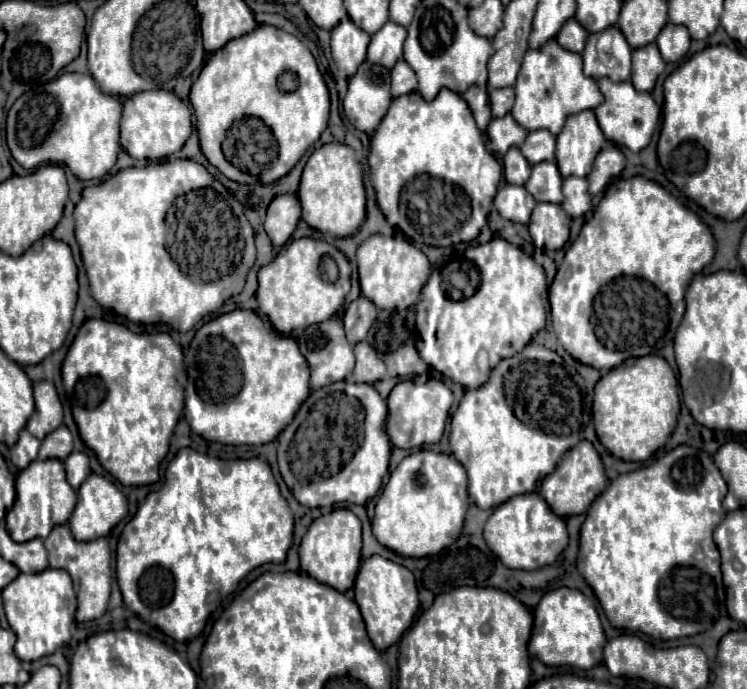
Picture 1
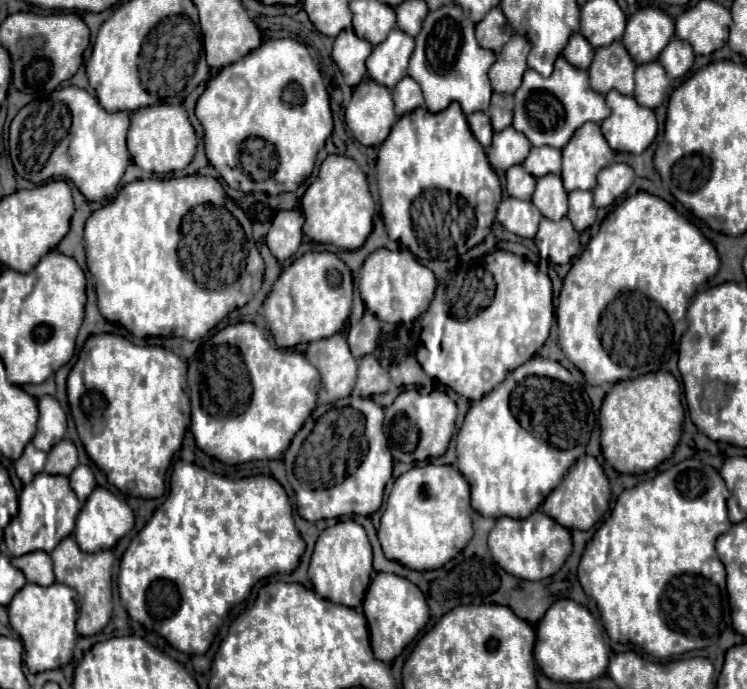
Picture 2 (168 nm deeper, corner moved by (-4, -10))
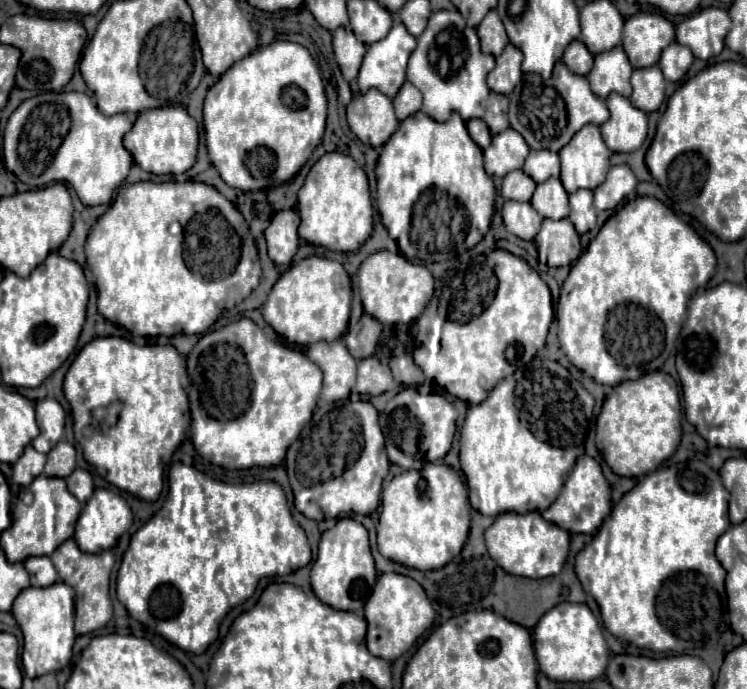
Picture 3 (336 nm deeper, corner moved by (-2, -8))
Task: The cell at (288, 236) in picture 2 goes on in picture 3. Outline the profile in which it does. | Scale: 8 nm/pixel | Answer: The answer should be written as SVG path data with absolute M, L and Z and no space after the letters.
M296 210L276 212L270 226L266 228L268 256L278 266L288 266L298 250L298 224L300 216Z

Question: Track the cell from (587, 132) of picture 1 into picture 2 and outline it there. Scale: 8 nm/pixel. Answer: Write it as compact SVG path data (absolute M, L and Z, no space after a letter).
M586 122L562 148L562 182L568 192L592 190L602 168L612 164L614 150L606 144L600 124Z

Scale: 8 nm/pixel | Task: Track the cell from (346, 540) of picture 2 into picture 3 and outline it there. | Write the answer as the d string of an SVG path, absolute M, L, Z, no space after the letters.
M344 518L338 520L334 528L322 534L318 546L318 558L310 572L310 584L318 600L322 600L324 604L336 610L362 612L366 600L372 594L372 586L376 584L376 578L378 574L368 544L368 530L360 522L352 518Z

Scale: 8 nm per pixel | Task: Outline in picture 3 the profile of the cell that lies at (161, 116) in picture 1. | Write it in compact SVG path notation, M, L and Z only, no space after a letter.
M182 106L144 110L144 112L138 114L138 118L134 122L134 128L124 136L124 148L132 154L134 162L150 174L158 174L158 176L160 174L182 174L182 172L190 170L196 162L196 154L198 154L198 126L196 126L196 120Z

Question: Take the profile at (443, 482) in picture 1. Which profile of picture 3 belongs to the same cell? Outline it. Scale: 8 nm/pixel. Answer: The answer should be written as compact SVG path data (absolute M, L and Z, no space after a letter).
M428 462L422 470L408 470L390 480L382 490L382 512L378 522L378 550L384 558L416 570L436 570L460 554L470 530L470 502L464 480L446 464Z

